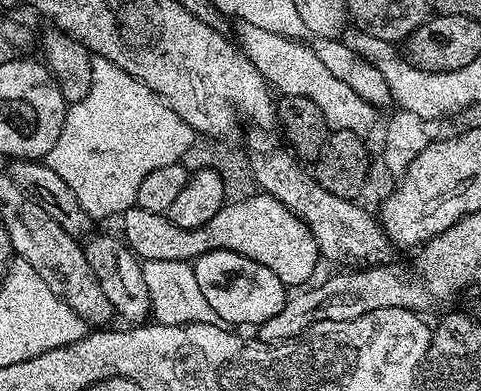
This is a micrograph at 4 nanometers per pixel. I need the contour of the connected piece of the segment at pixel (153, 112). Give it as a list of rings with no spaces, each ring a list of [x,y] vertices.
[[[92,57],[92,88],[84,100],[69,103],[64,116],[64,128],[60,128],[60,140],[52,144],[50,153],[44,161],[47,166],[68,180],[68,188],[76,192],[80,204],[89,210],[91,219],[121,216],[138,201],[140,183],[148,172],[156,172],[156,168],[164,168],[164,164],[176,164],[188,148],[196,144],[196,135],[160,95],[149,90],[138,78],[124,72],[116,64],[108,60]]]

